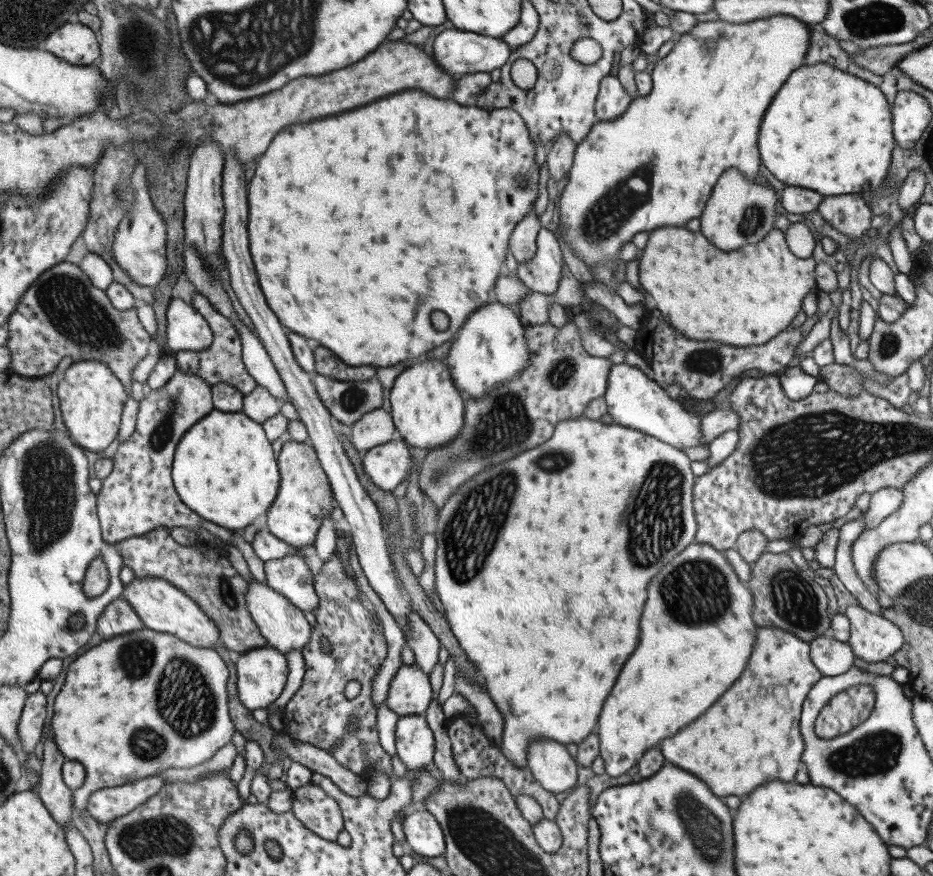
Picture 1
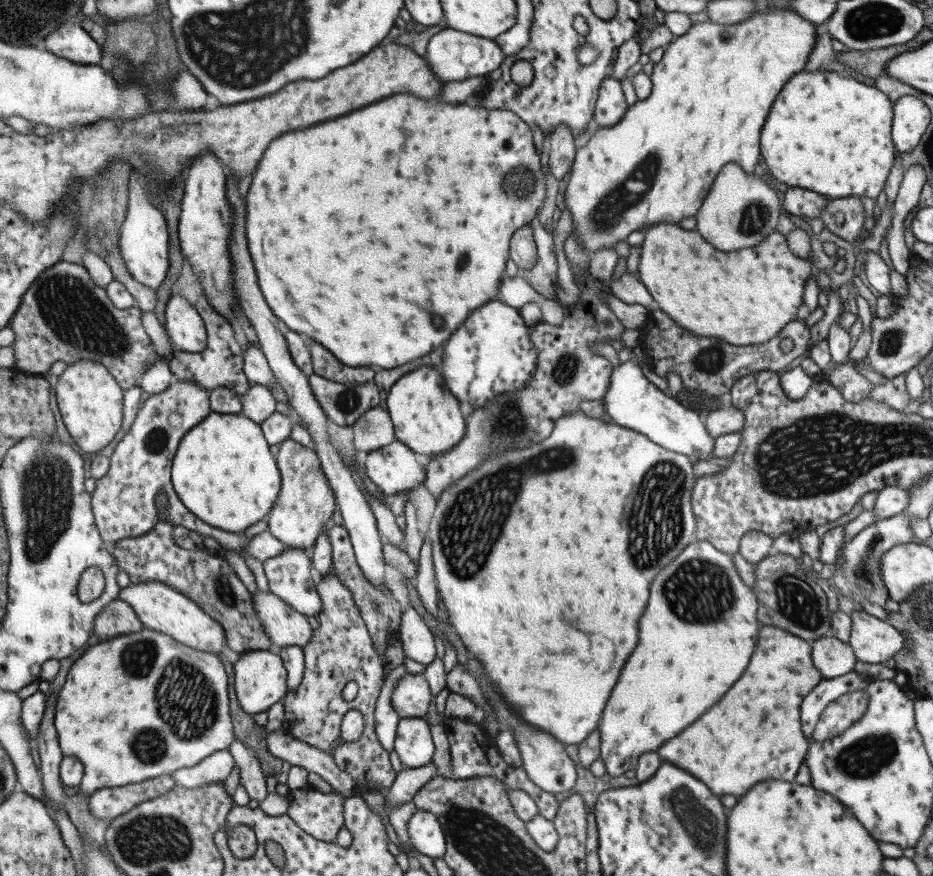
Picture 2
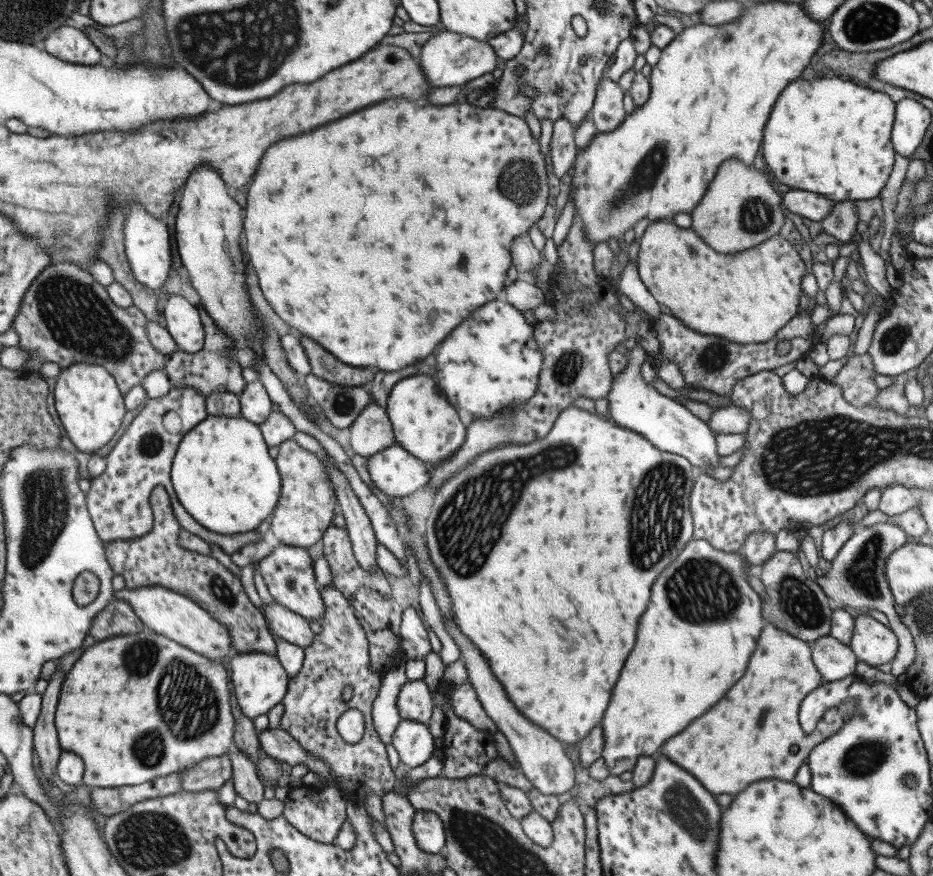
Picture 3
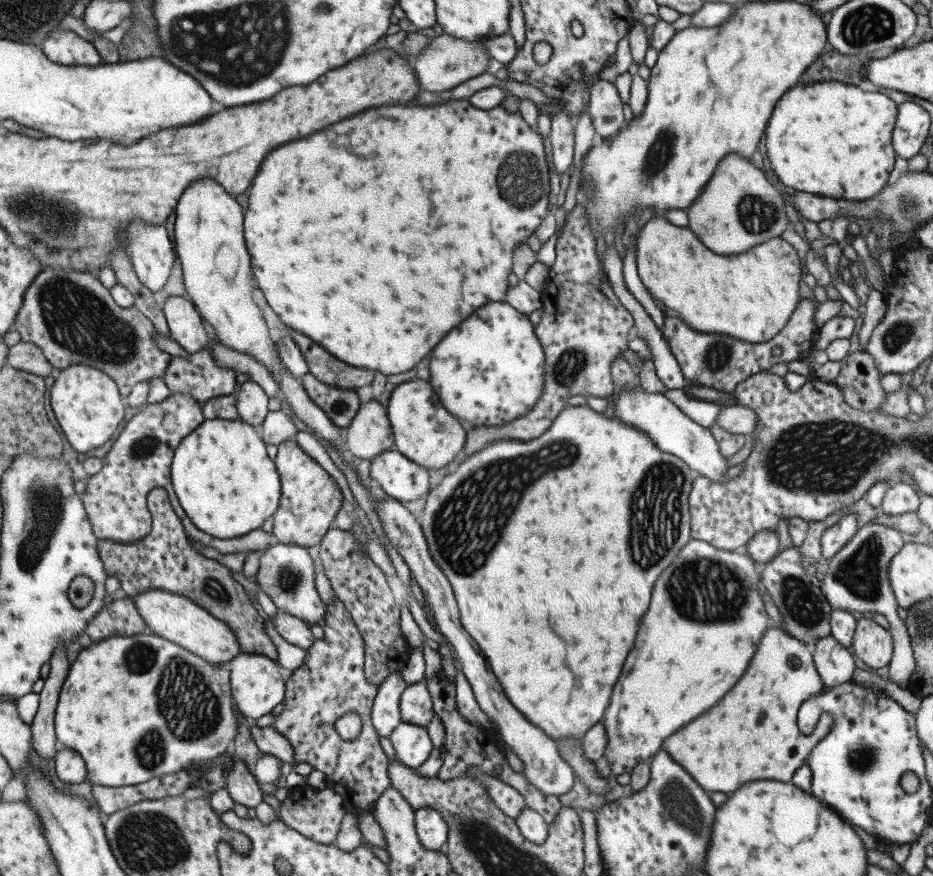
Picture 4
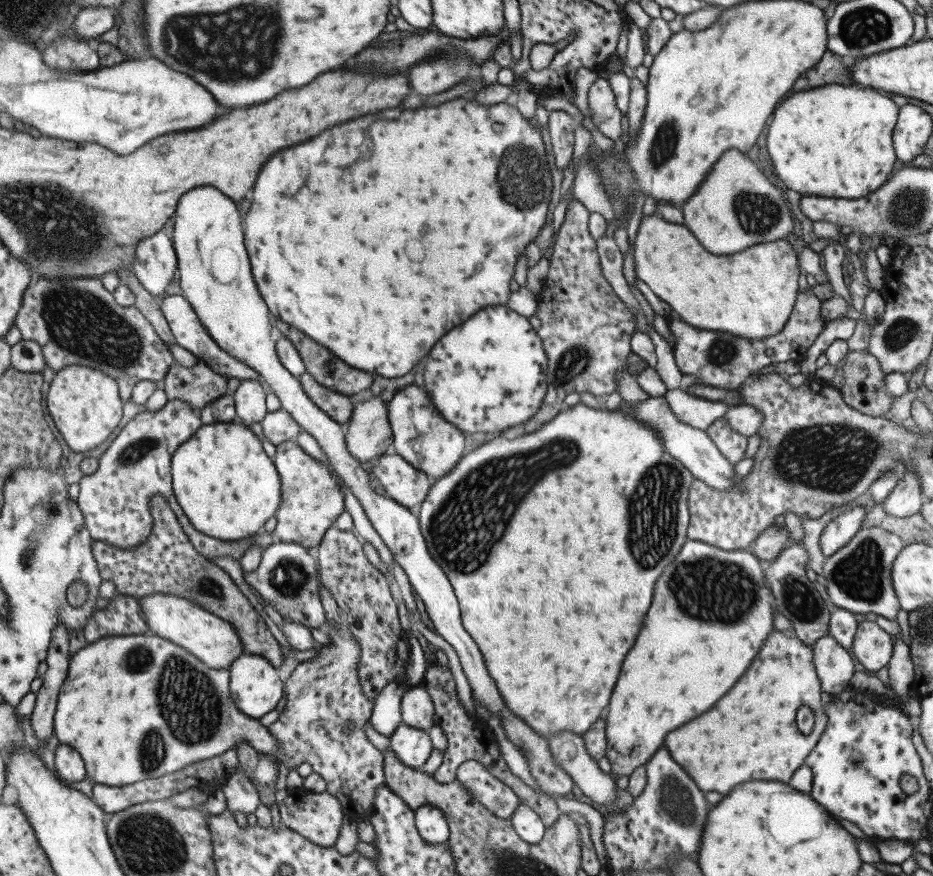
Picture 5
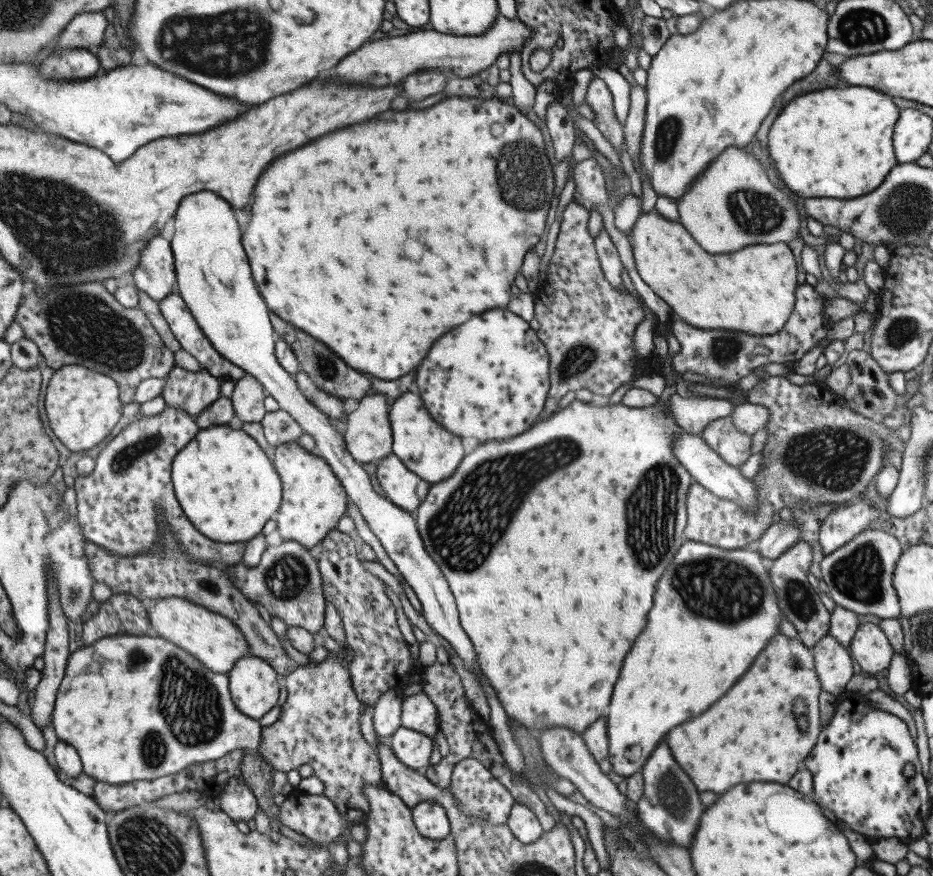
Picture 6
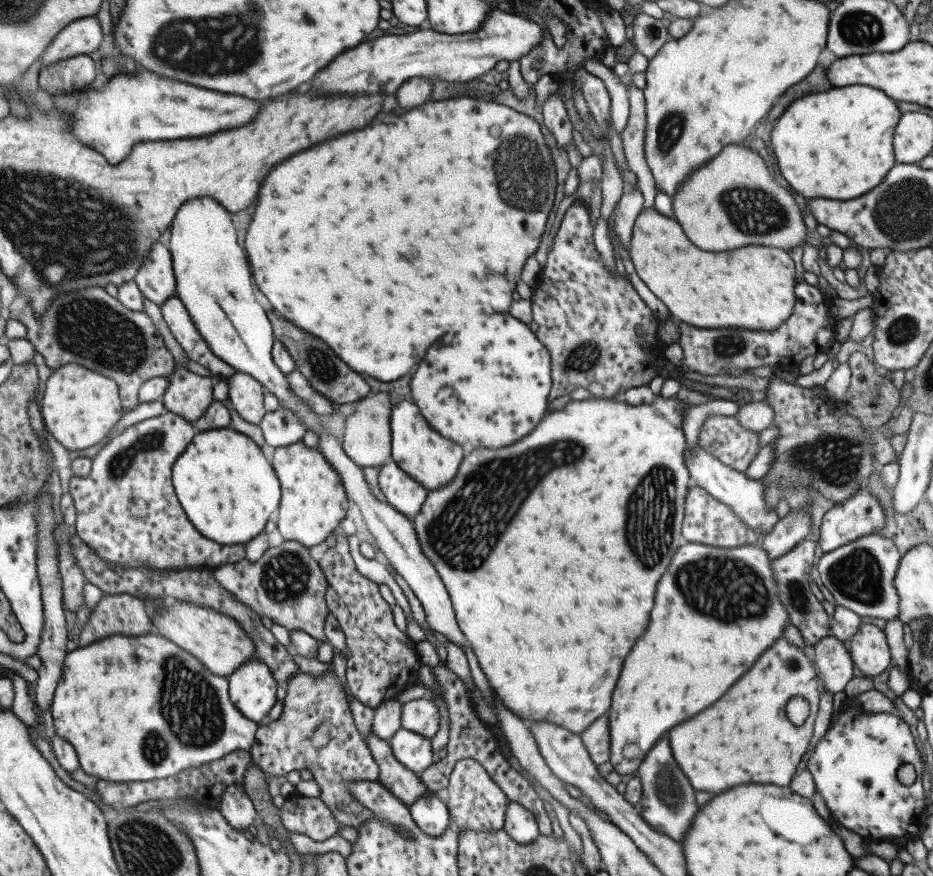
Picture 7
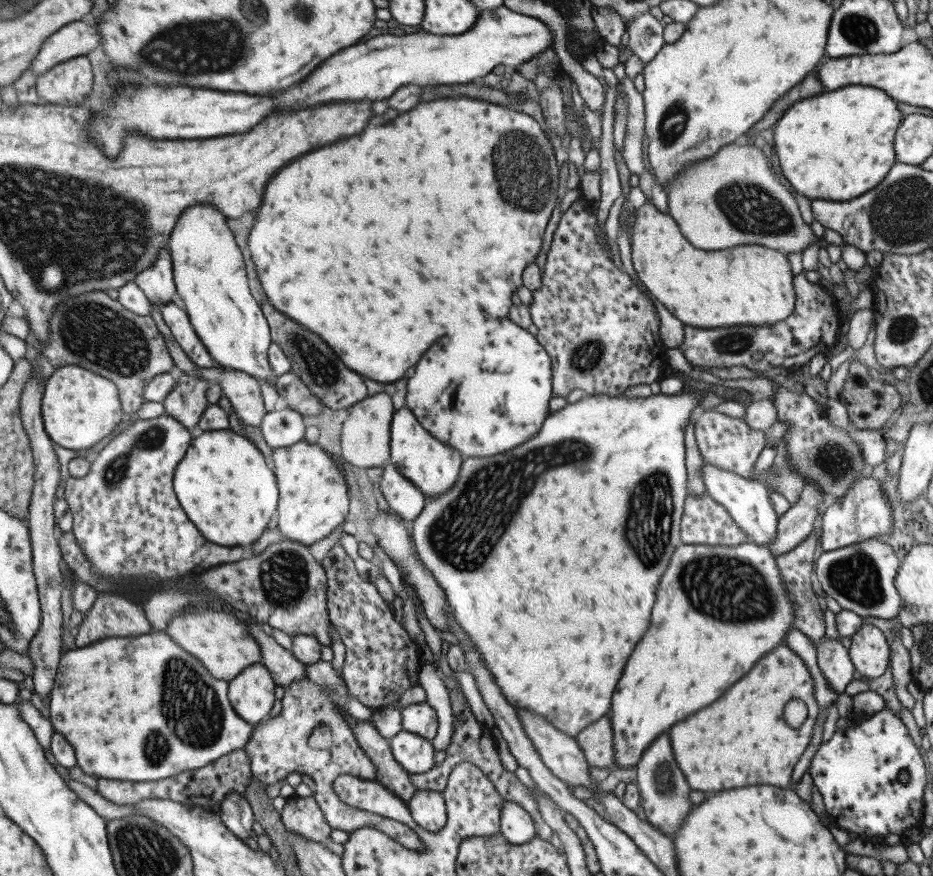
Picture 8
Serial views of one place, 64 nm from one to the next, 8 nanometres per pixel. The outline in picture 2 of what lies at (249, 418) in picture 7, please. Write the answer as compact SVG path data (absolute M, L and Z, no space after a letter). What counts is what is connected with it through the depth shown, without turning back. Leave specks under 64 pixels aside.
M250 384L249 390L240 396L240 413L257 424L275 412L277 401L271 391L261 384Z

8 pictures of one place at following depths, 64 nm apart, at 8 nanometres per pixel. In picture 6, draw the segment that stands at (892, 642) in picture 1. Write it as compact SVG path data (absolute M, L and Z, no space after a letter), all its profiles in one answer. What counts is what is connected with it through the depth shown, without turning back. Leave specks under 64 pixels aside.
M867 622L858 626L848 648L851 658L871 676L888 668L894 652L885 633L877 625Z

